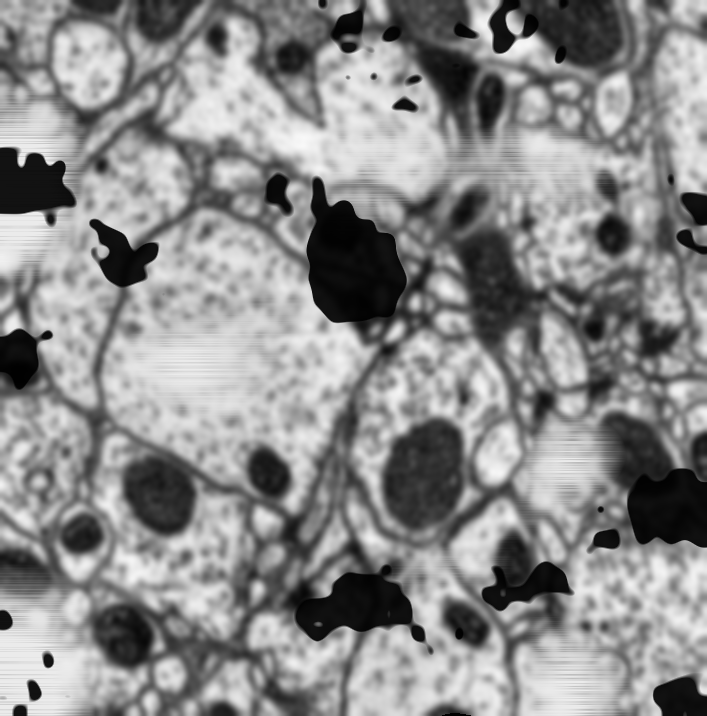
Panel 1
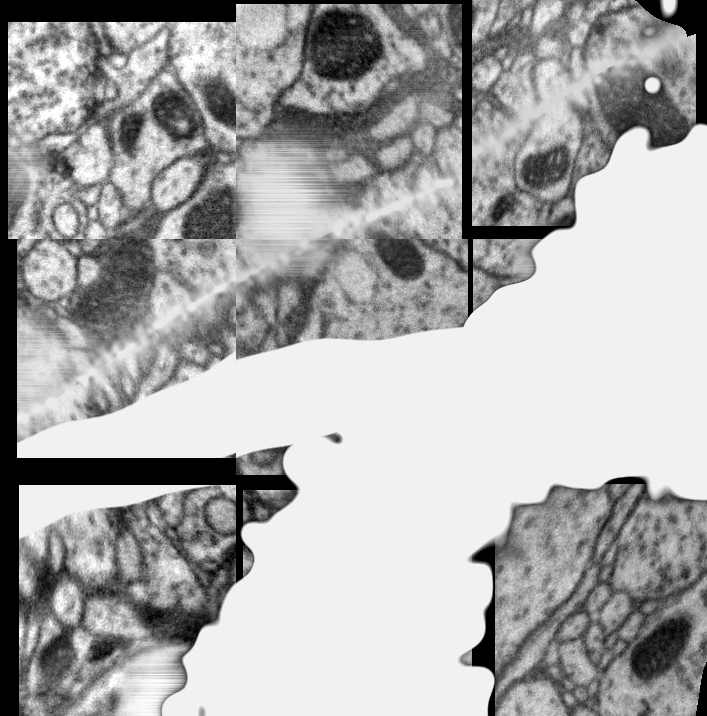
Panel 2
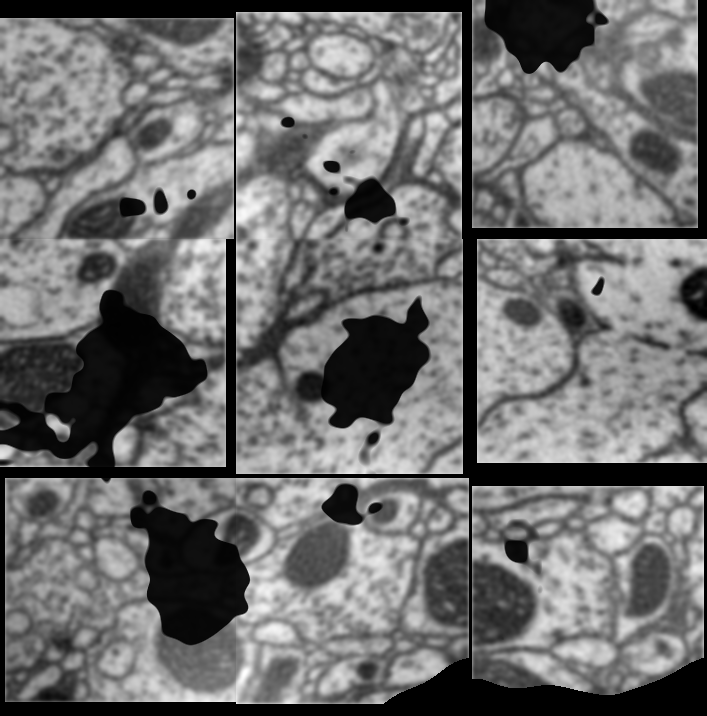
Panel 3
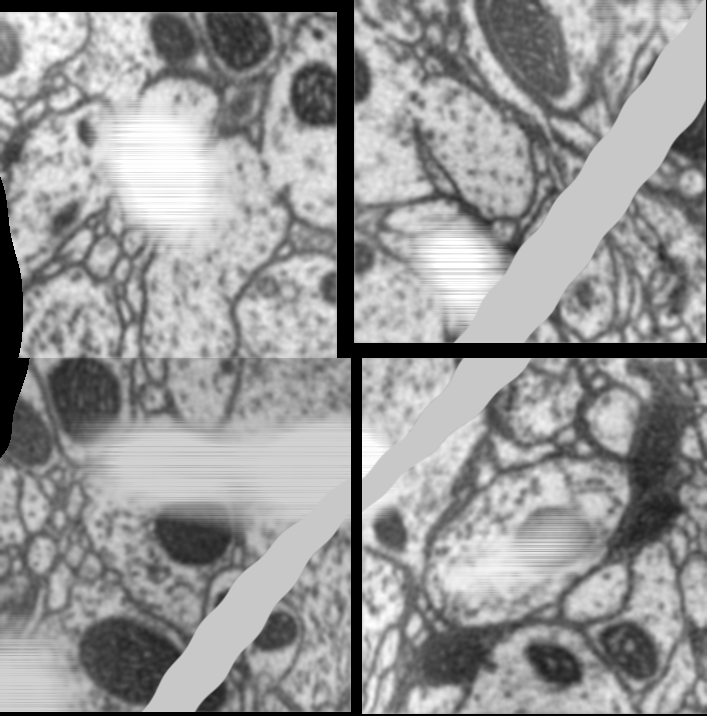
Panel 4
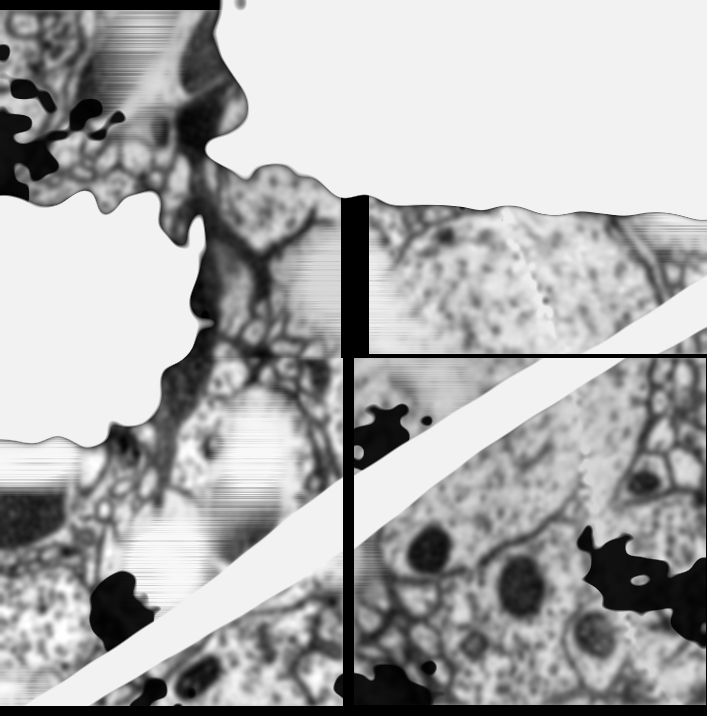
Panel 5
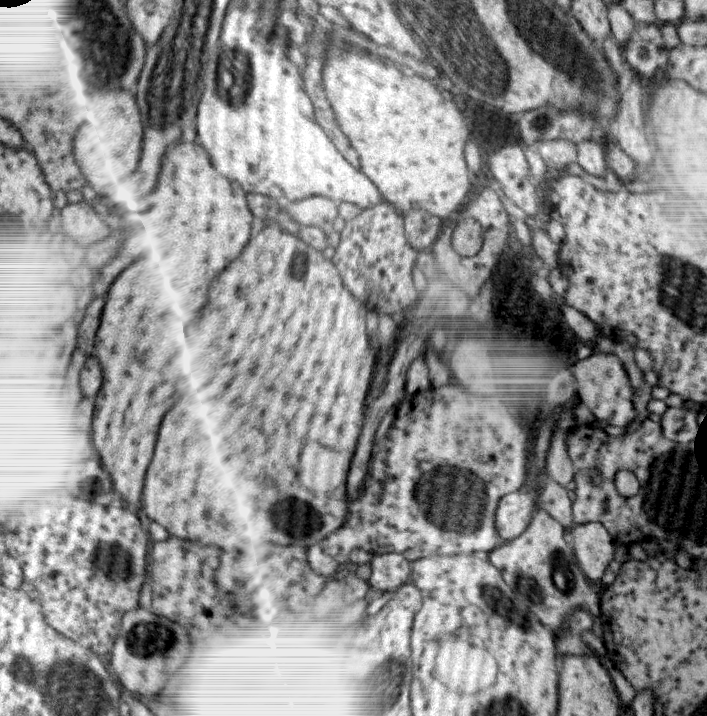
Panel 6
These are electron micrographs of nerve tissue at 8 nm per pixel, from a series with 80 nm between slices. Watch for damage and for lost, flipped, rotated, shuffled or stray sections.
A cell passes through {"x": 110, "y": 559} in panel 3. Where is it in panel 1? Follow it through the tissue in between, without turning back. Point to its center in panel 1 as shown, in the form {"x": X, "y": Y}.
{"x": 76, "y": 606}

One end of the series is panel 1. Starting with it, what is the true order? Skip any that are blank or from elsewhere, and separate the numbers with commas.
1, 5, 6, 2, 4, 3

